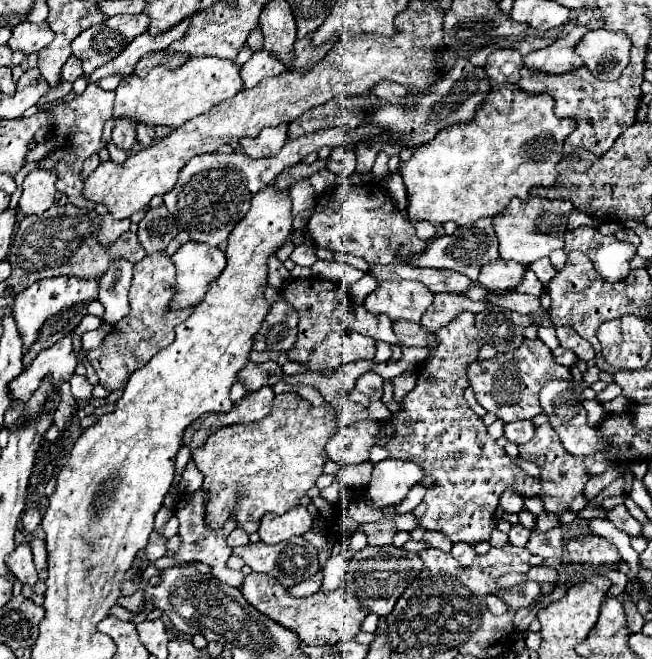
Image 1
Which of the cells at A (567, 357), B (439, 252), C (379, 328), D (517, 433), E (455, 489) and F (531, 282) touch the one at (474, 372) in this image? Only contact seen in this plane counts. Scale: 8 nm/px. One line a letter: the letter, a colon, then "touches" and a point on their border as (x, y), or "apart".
A: touches (557, 361)
B: apart
C: apart
D: touches (517, 420)
E: touches (466, 372)
F: apart

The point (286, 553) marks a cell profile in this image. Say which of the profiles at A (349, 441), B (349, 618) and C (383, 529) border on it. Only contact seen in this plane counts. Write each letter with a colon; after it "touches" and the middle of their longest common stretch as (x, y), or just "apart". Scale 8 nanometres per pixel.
A: apart
B: touches (272, 576)
C: apart

